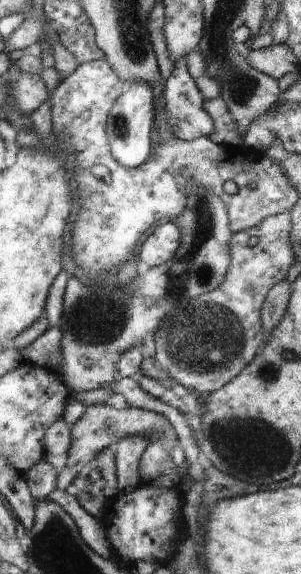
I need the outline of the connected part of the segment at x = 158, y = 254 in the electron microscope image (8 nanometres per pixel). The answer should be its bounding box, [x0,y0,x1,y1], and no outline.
[140,221,180,266]

